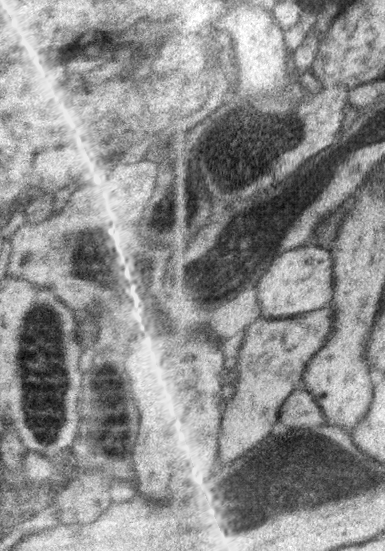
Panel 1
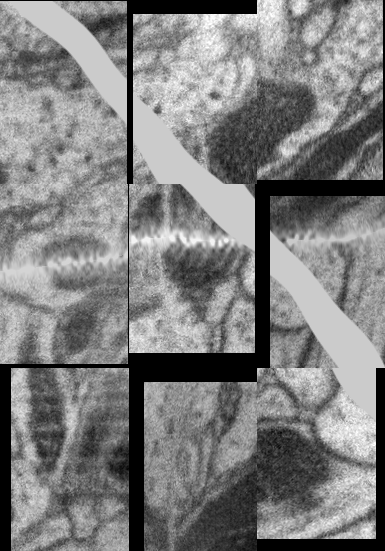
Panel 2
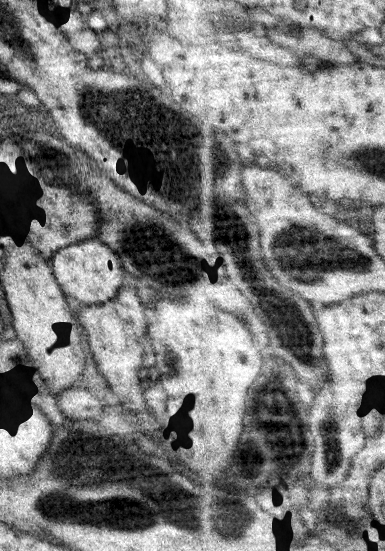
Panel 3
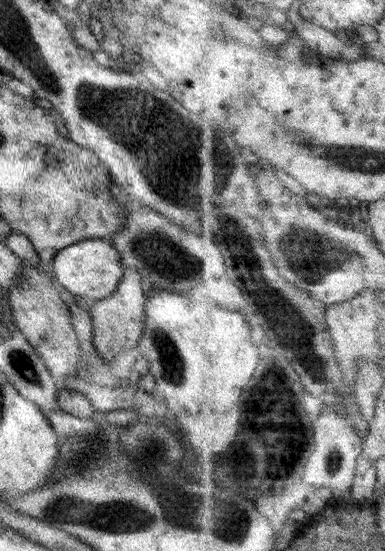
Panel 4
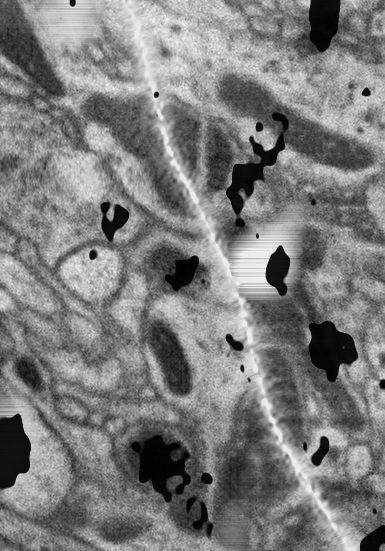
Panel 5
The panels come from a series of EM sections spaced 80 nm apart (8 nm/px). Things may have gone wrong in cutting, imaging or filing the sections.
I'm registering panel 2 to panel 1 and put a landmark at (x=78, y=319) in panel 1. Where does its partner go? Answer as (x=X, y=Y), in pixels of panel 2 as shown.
(x=66, y=328)

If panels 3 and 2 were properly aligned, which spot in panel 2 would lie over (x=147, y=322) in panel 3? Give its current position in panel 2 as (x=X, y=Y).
(x=222, y=314)

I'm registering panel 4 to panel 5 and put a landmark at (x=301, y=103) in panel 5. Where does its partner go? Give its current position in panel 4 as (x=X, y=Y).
(x=305, y=111)

